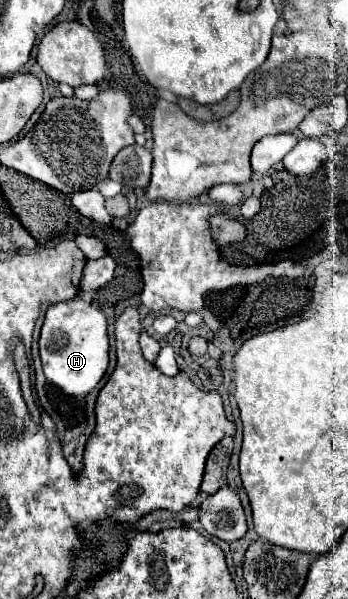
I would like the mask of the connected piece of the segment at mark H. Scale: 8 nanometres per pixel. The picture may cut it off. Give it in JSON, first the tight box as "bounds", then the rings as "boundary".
{"bounds":[40,295,108,397],"boundary":[[[78,295],[48,307],[40,333],[40,357],[46,379],[64,393],[86,397],[108,369],[108,349],[108,319],[102,309],[82,301]]]}

